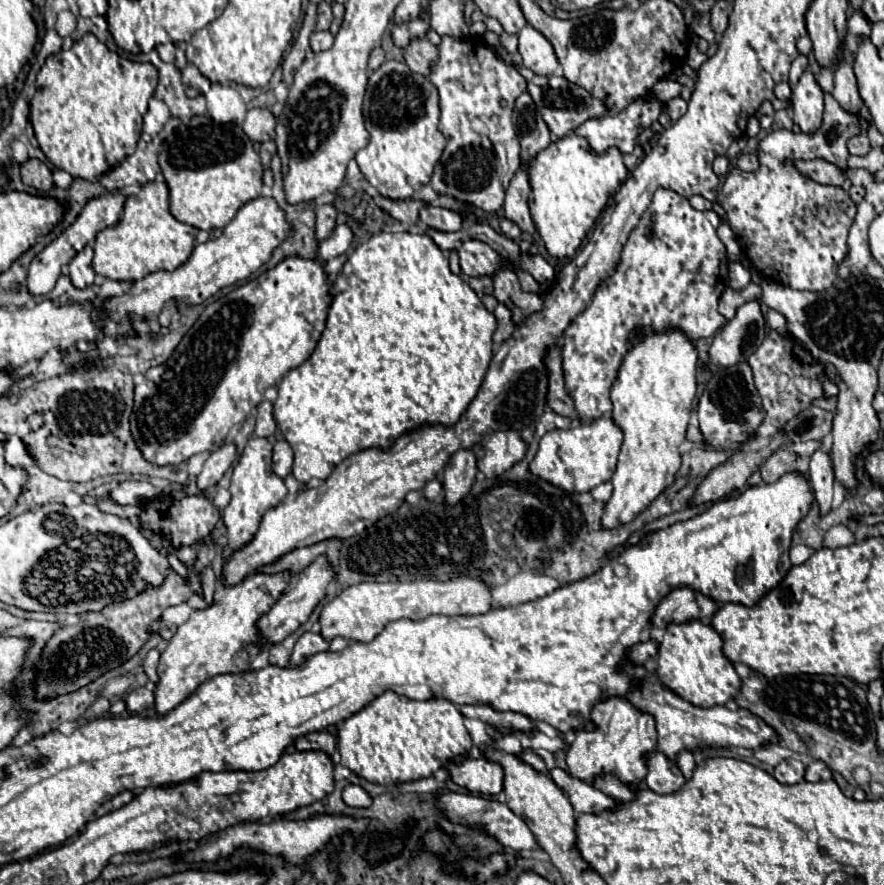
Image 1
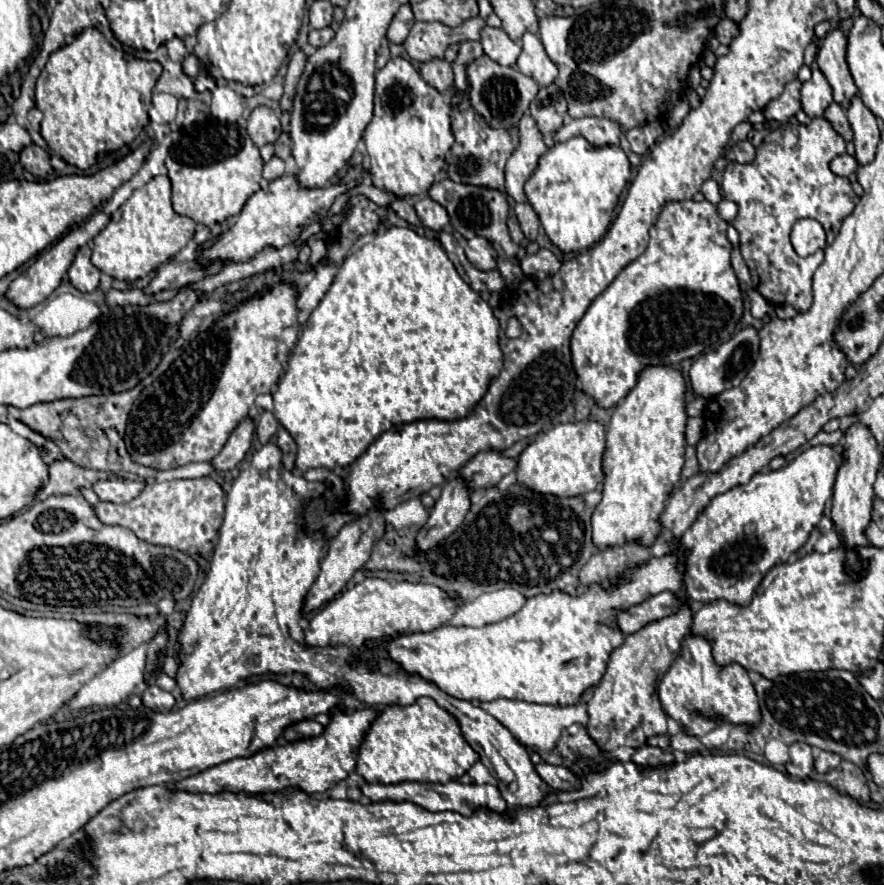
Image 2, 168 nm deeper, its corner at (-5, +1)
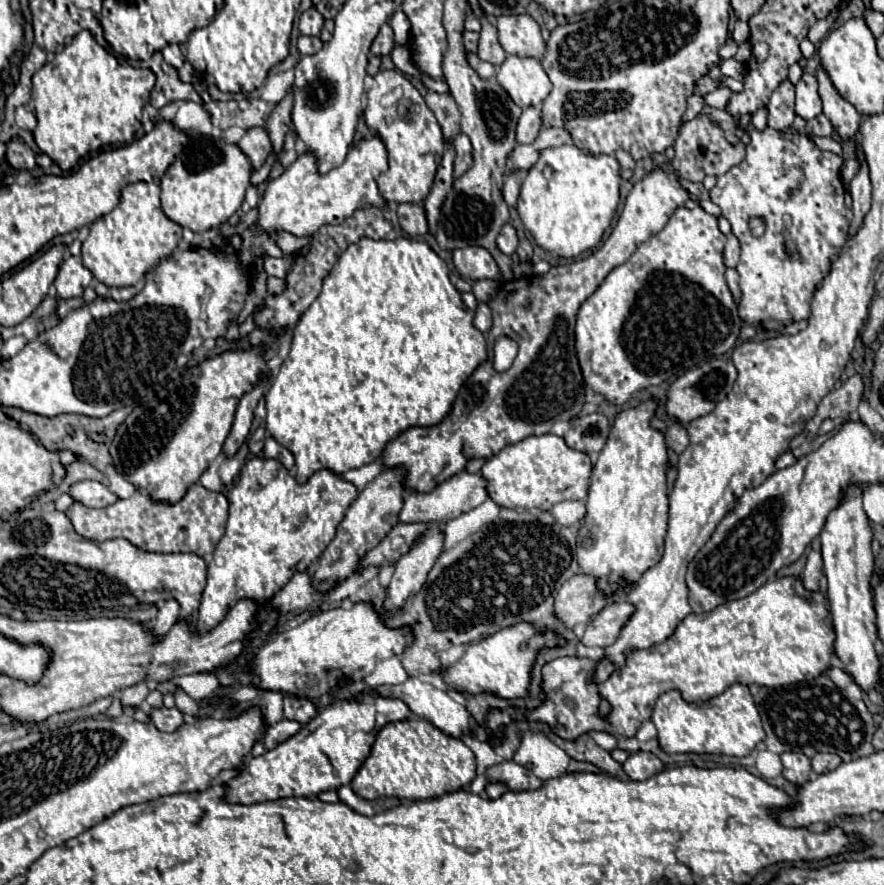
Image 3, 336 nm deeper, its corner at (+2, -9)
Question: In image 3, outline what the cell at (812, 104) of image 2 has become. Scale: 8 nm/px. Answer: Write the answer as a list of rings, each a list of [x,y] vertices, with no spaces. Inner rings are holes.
[[[803,72],[801,80],[795,84],[795,112],[809,120],[821,114],[821,98],[817,94],[817,78]]]

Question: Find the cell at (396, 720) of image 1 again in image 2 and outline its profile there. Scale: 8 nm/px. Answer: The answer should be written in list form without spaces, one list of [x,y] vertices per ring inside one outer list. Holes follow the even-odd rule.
[[[418,698],[414,704],[384,706],[372,720],[358,748],[356,774],[370,784],[398,782],[450,782],[460,778],[478,754],[464,740],[458,720],[432,698]]]

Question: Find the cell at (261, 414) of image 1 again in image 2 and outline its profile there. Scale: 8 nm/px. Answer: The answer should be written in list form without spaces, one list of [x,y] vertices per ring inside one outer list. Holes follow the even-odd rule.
[[[262,412],[260,416],[260,422],[256,426],[256,436],[260,440],[260,444],[266,444],[274,438],[274,434],[278,432],[278,420],[272,416],[272,412]]]

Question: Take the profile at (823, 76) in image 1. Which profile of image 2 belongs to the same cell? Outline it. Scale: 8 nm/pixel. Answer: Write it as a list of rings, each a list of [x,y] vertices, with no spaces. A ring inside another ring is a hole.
[[[830,104],[828,106],[828,112],[824,112],[824,118],[830,120],[830,124],[836,128],[836,132],[846,140],[850,142],[854,138],[854,132],[848,124],[848,118],[846,118],[846,110],[840,106],[840,104]]]

